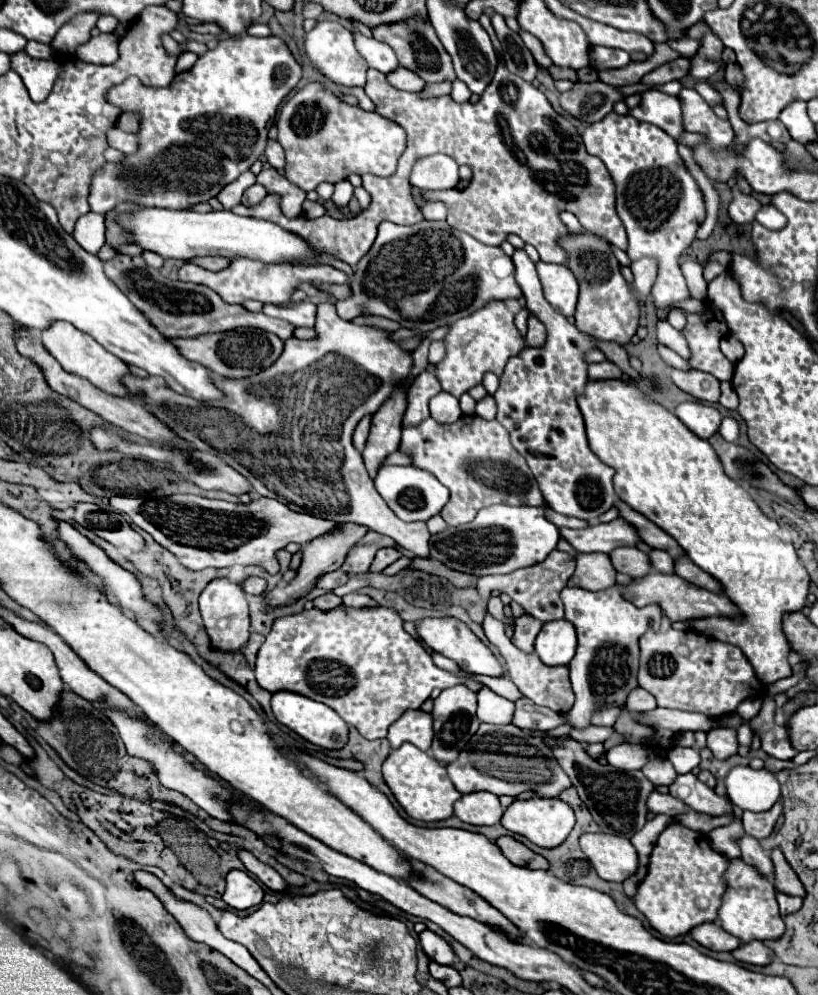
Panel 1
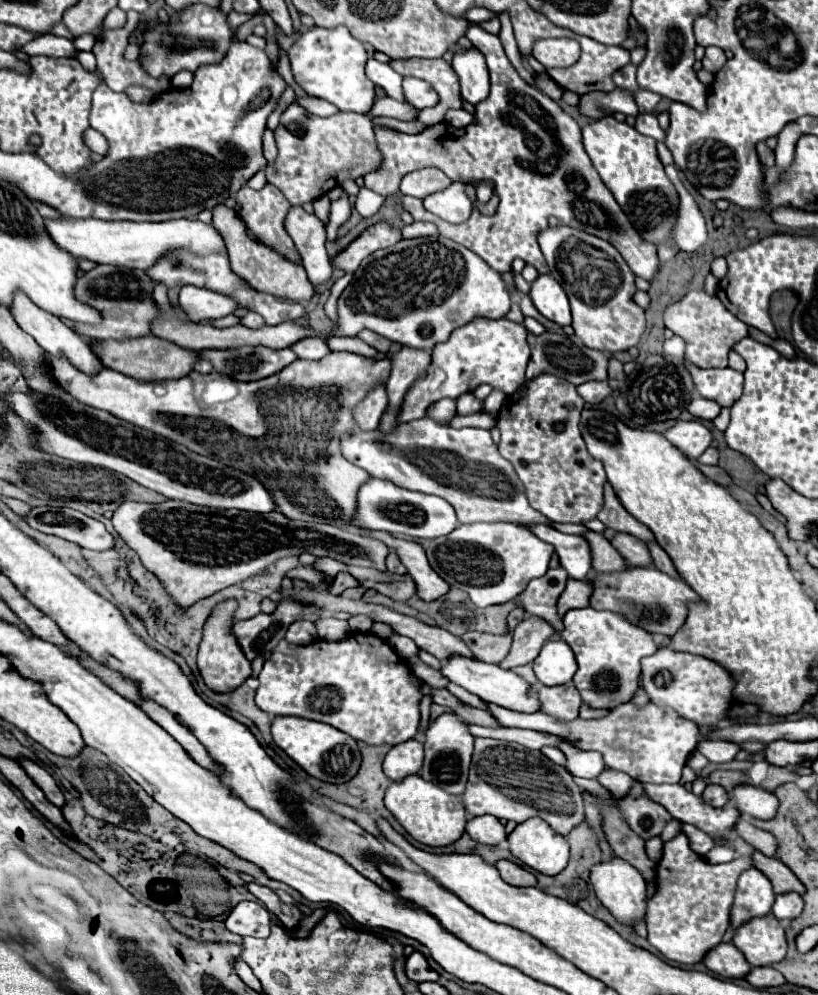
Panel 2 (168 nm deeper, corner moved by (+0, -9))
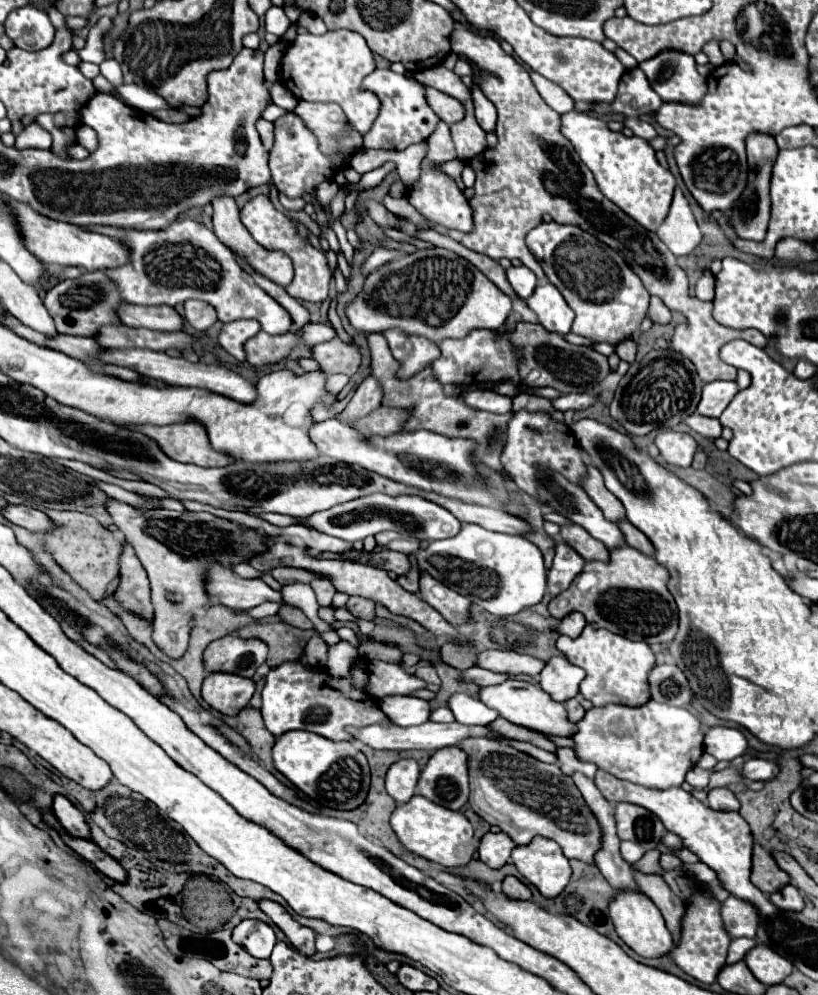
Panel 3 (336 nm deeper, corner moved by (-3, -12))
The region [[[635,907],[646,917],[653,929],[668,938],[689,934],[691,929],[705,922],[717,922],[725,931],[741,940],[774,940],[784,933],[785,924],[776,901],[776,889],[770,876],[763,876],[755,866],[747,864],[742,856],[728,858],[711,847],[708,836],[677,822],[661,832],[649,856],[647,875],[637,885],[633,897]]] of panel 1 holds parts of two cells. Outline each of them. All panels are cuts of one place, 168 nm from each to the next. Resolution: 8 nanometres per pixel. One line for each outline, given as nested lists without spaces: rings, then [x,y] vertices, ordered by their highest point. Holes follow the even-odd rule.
[[[677,822],[661,832],[649,856],[647,875],[637,885],[633,897],[635,907],[646,917],[653,929],[668,938],[689,934],[691,929],[705,922],[716,922],[721,906],[722,895],[725,892],[724,871],[728,866],[728,857],[717,853],[711,847],[708,836],[697,833],[693,829],[683,827]]]
[[[742,856],[728,858],[728,866],[724,871],[725,892],[716,922],[741,940],[741,944],[749,941],[774,940],[784,933],[785,924],[780,915],[776,901],[776,889],[770,876],[763,876],[755,866],[747,864]]]

